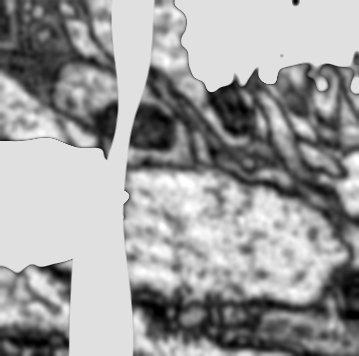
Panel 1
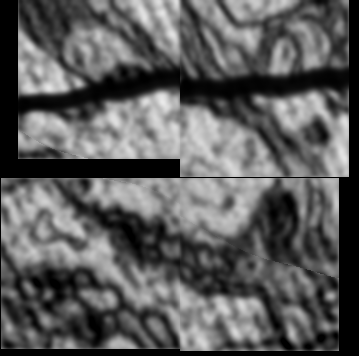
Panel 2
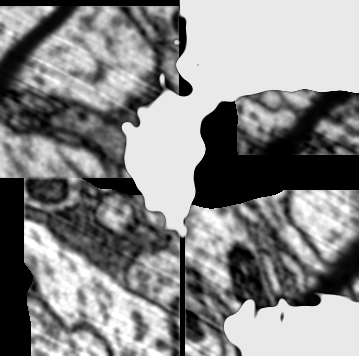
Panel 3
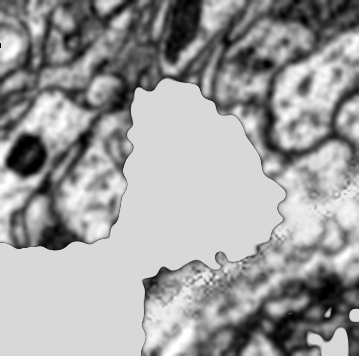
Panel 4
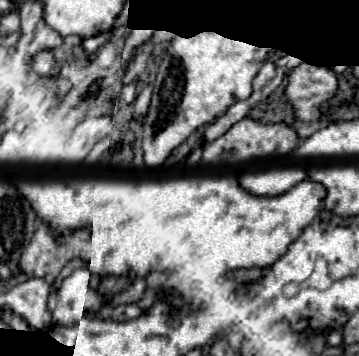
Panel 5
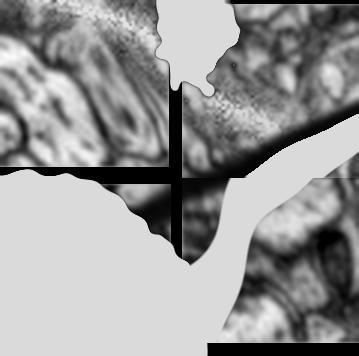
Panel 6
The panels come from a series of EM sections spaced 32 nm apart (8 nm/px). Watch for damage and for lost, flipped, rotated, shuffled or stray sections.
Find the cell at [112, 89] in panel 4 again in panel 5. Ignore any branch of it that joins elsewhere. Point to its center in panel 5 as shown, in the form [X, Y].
[85, 134]

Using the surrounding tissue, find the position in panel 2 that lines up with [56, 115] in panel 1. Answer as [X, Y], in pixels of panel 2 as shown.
[64, 70]

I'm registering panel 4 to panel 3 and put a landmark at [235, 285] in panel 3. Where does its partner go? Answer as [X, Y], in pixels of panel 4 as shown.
[196, 27]

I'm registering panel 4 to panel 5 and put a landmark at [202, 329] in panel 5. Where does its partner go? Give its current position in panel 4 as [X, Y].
[232, 312]

